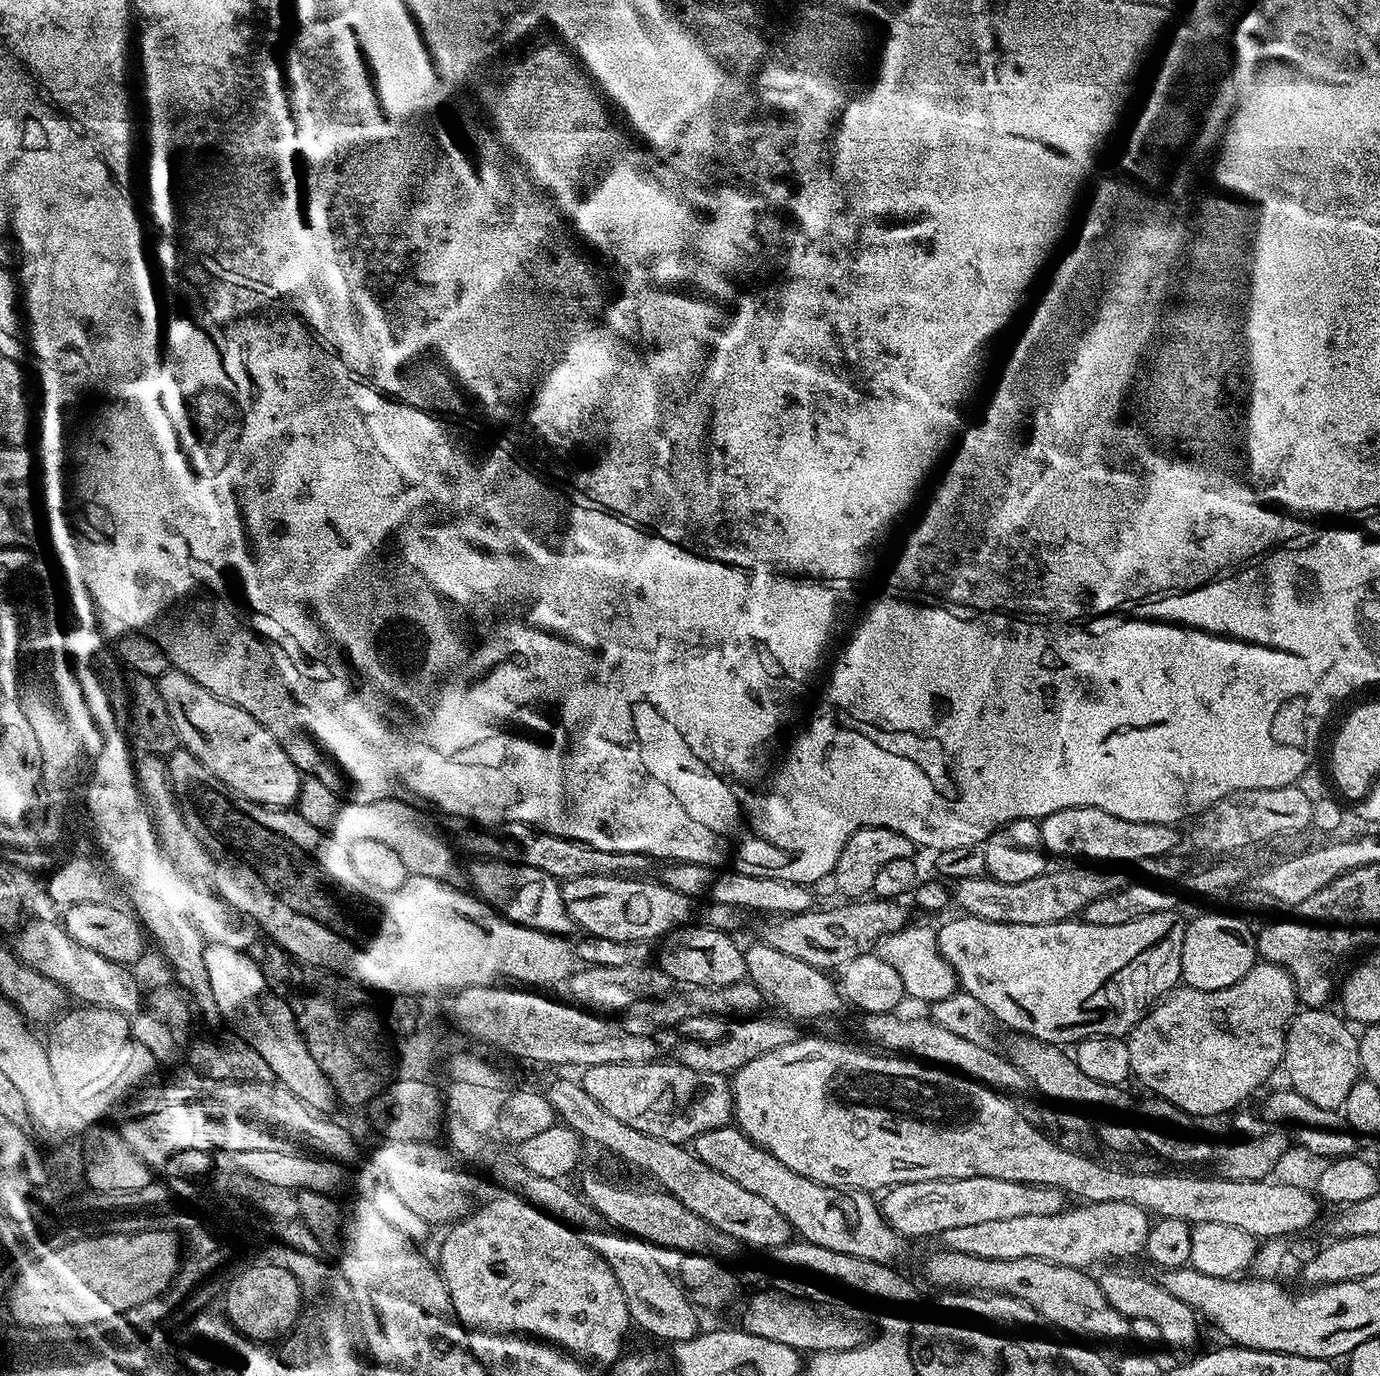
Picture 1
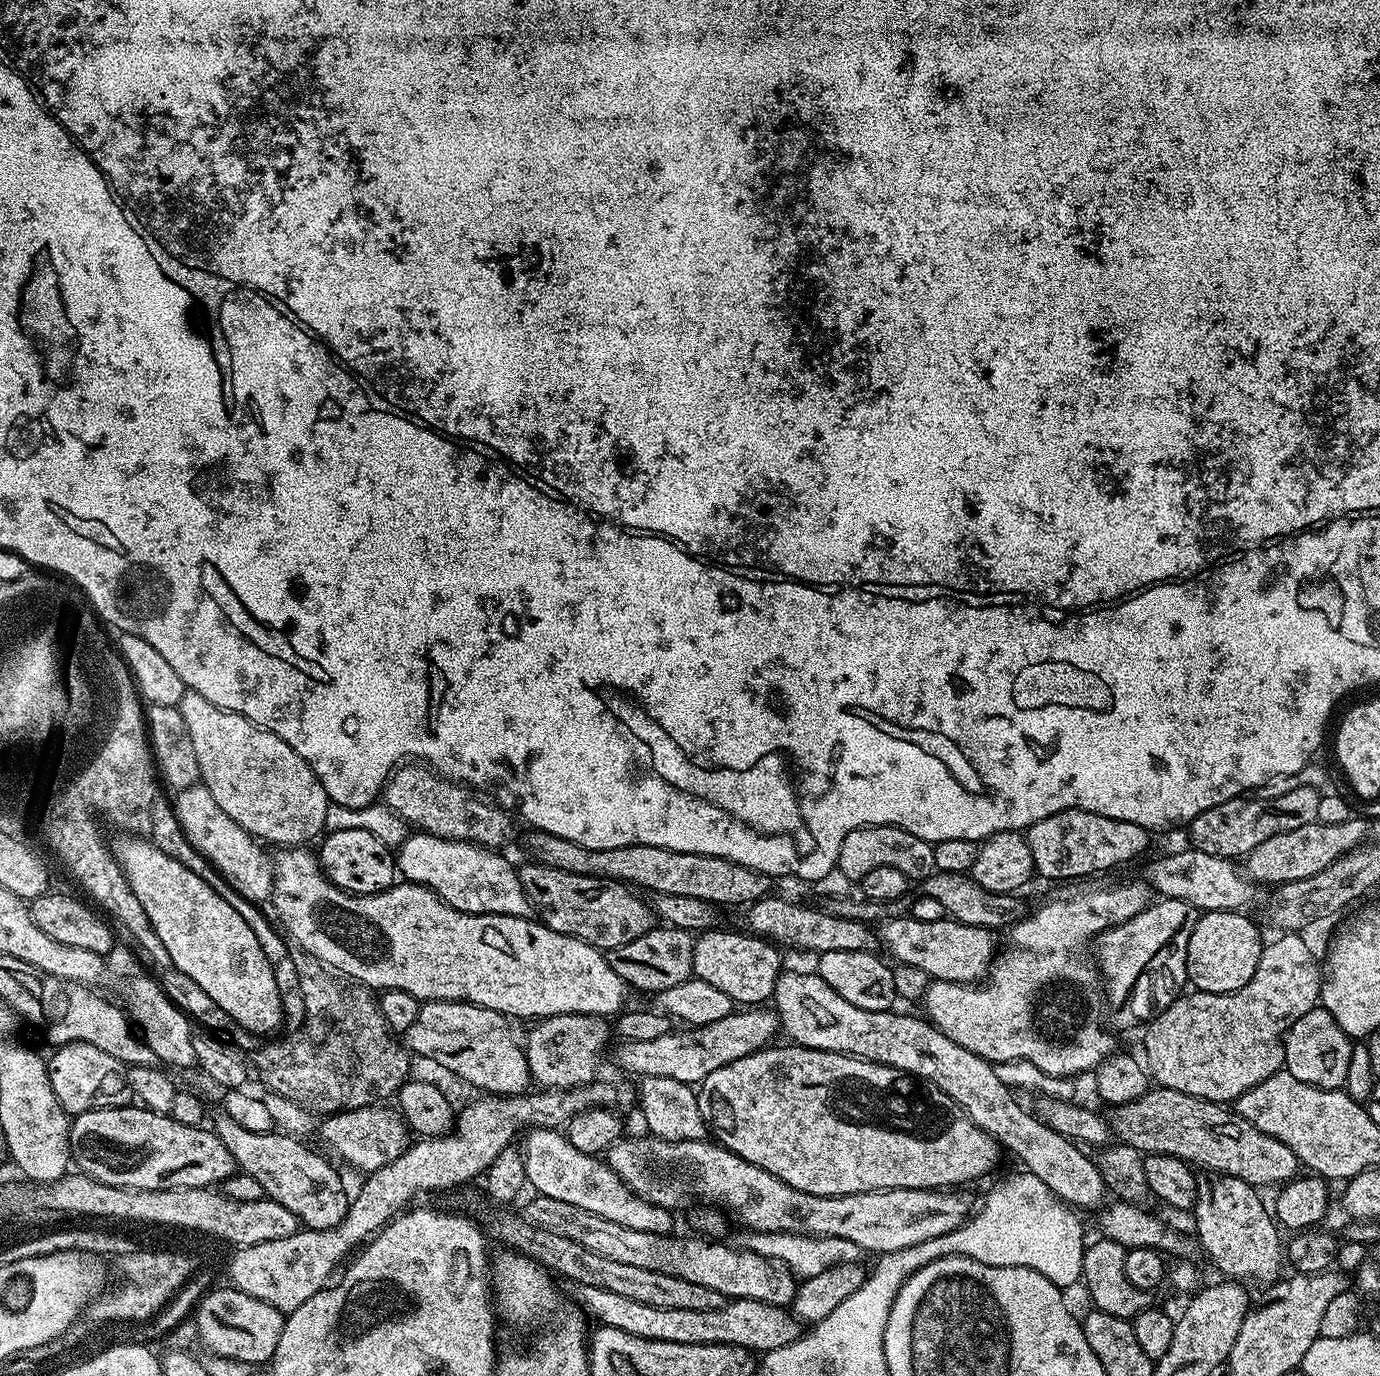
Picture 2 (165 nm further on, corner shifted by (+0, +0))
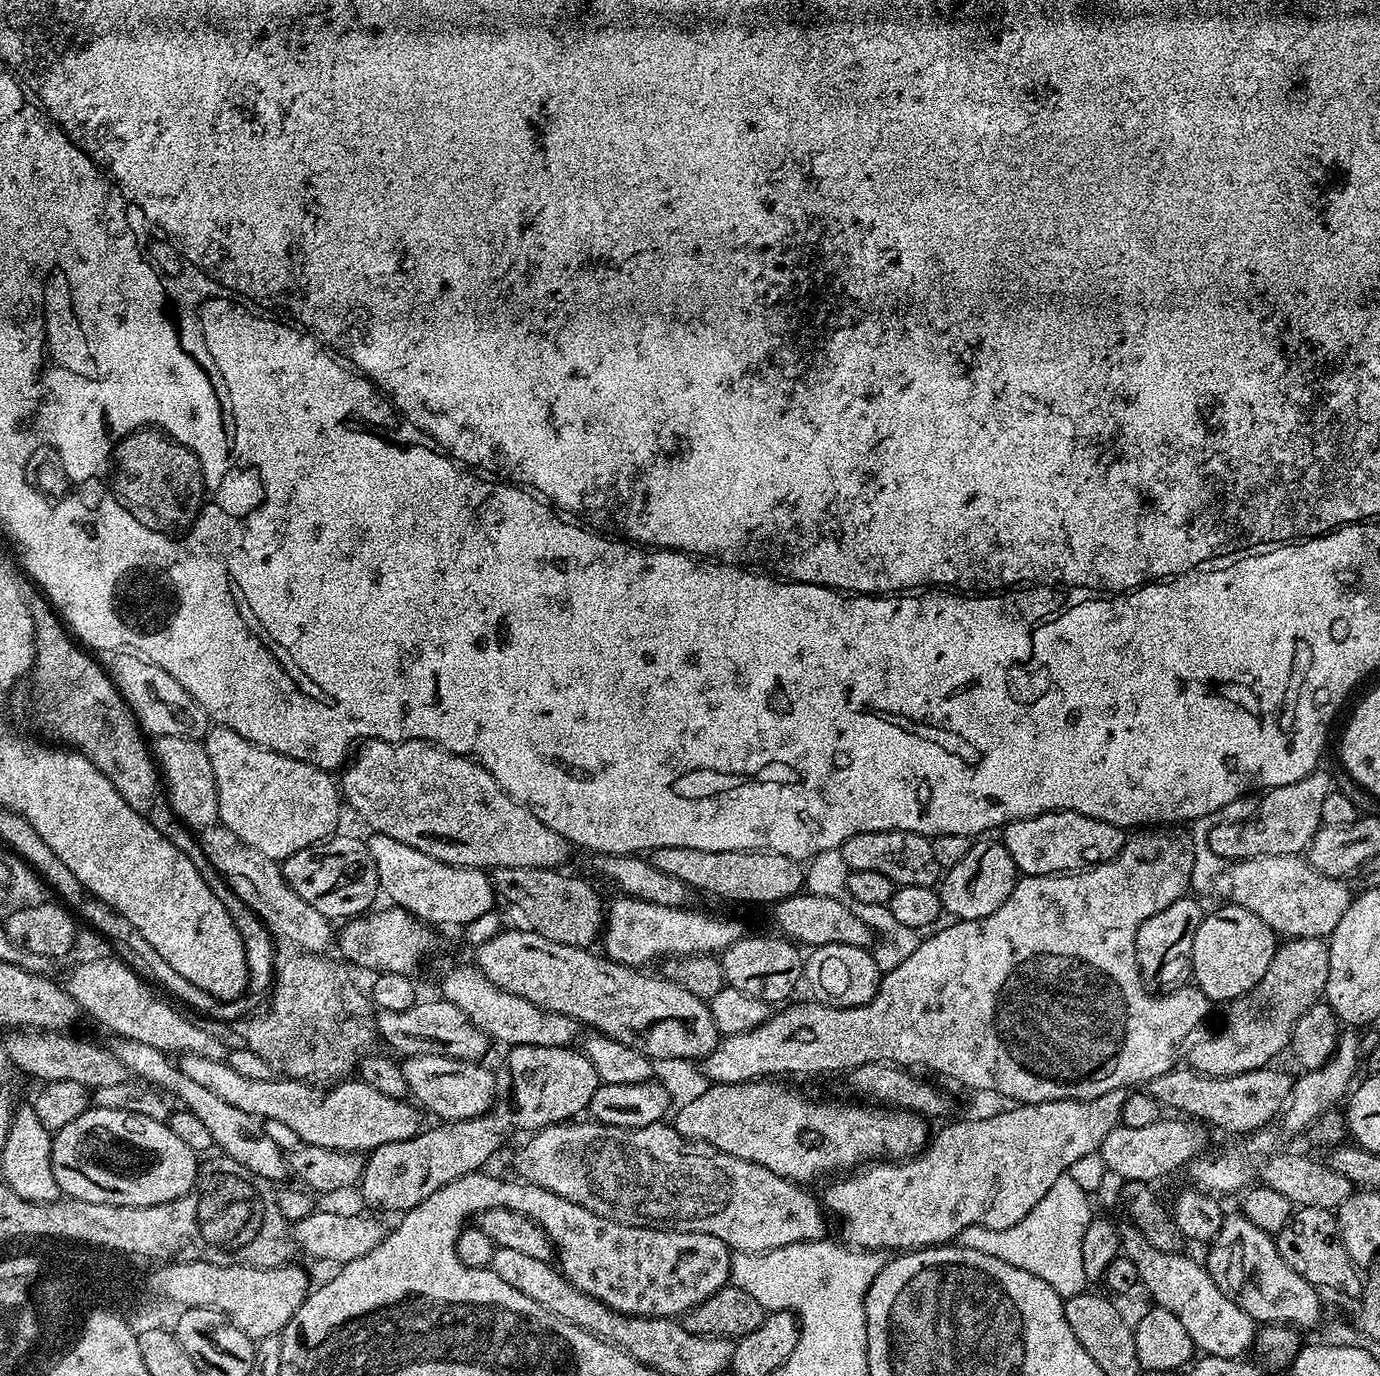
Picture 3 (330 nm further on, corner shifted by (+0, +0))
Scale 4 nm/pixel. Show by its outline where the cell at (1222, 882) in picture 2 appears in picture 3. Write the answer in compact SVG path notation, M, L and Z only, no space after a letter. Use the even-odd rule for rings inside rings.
M1266 854L1229 863L1222 876L1222 888L1223 884L1231 903L1258 914L1277 937L1293 940L1331 936L1354 899L1354 892L1344 885L1347 883L1343 879L1314 870L1300 854Z

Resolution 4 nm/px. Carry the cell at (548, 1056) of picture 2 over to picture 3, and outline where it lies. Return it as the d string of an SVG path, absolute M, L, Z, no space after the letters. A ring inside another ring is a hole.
M511 1045L508 1052L508 1077L502 1080L502 1098L493 1103L491 1109L482 1116L469 1120L445 1120L433 1123L433 1128L425 1127L408 1140L395 1140L378 1146L367 1153L364 1162L364 1175L358 1185L358 1193L372 1208L385 1208L388 1212L403 1214L418 1206L434 1190L454 1182L454 1178L462 1178L471 1172L481 1171L484 1164L504 1144L504 1139L517 1128L523 1134L539 1132L541 1128L551 1124L562 1124L579 1117L594 1098L594 1090L601 1084L594 1066L583 1051L569 1046L522 1046Z

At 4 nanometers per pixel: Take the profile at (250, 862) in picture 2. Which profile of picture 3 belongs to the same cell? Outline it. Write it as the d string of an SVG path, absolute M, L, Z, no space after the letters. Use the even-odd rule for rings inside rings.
M217 822L202 832L202 847L206 858L218 870L218 874L256 912L256 917L263 922L269 933L276 940L285 940L307 952L327 953L328 947L334 944L334 924L328 917L318 914L314 906L302 902L291 886L286 882L281 865L275 860L266 858L266 854L258 854L238 834L234 834L223 824Z

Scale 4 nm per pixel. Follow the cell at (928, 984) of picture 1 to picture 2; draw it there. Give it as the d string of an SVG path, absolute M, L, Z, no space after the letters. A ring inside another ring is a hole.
M777 894L763 896L760 900L747 905L749 933L761 938L767 938L777 945L788 948L801 948L804 952L819 954L834 950L858 950L871 952L877 947L875 935L867 932L865 923L860 920L851 920L845 916L834 916L827 910L819 912L808 904L791 904Z

